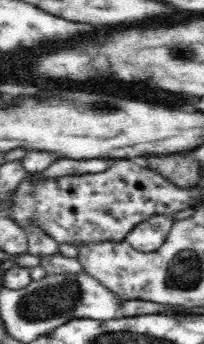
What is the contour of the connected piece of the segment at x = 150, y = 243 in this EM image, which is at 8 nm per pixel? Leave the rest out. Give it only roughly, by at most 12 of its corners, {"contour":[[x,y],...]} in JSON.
{"contour":[[169,214],[151,216],[125,239],[135,250],[153,252],[173,224]]}

